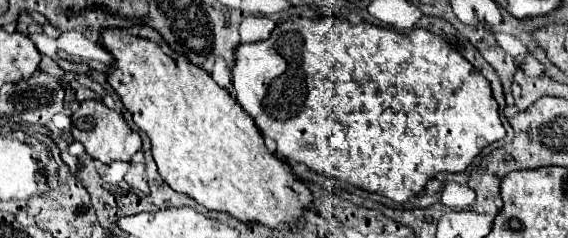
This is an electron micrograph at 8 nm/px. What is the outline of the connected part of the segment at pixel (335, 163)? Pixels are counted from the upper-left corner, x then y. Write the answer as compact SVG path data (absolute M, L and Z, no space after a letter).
M325 17L325 19L291 19L285 23L279 23L271 37L265 41L257 43L241 43L235 49L235 67L233 67L233 93L237 93L239 105L255 119L259 125L261 133L265 137L271 137L277 143L277 155L283 159L293 159L297 163L307 165L309 169L351 183L355 187L361 187L371 193L379 193L395 203L405 203L407 199L419 195L419 191L425 189L425 183L435 177L437 173L461 173L479 153L485 145L499 141L505 137L503 123L497 113L497 101L491 95L489 81L481 77L481 73L467 61L463 59L445 39L439 35L425 31L425 29L413 29L407 33L399 33L393 29L383 29L375 27L371 23L359 23L351 25L349 21L341 21L337 17Z

